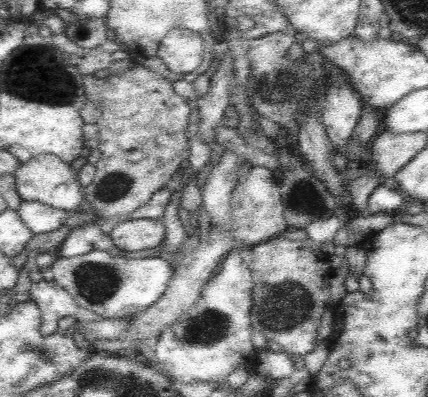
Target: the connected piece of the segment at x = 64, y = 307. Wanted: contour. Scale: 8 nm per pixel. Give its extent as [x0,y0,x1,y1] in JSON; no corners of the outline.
[28,280,102,335]

